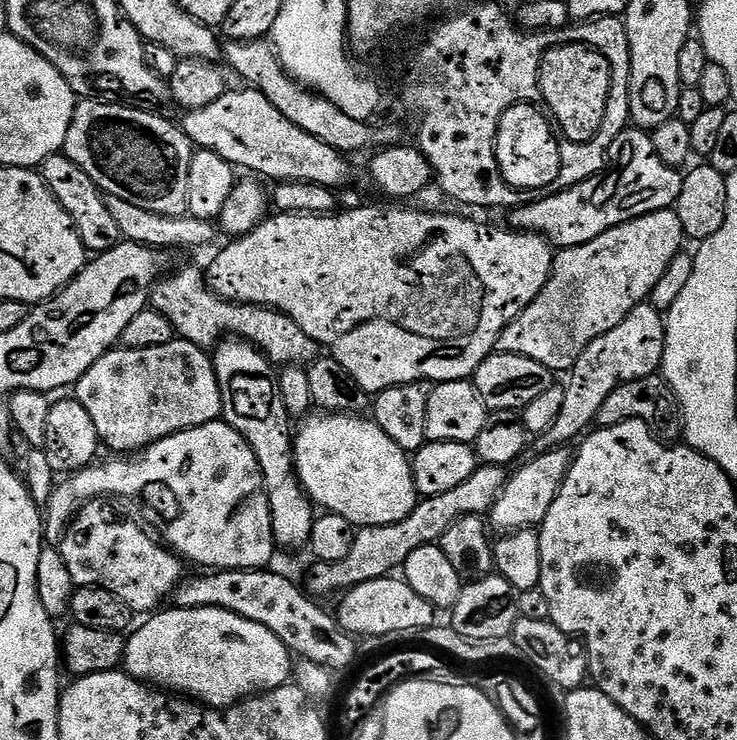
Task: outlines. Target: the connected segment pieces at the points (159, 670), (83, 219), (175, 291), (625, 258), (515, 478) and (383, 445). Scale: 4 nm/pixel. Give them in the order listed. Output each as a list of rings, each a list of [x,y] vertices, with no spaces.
[[[167,608],[149,615],[145,619],[148,621],[132,637],[127,637],[122,668],[135,680],[168,694],[191,698],[209,708],[231,708],[250,696],[272,692],[289,683],[294,672],[294,656],[277,634],[271,633],[266,626],[226,609]]]
[[[57,154],[43,160],[38,165],[38,171],[50,194],[54,194],[62,210],[70,214],[72,224],[78,230],[78,238],[82,238],[85,249],[89,253],[99,254],[121,243],[122,237],[118,225],[114,223],[110,209],[106,207],[104,201],[105,193],[100,191],[94,178],[90,178],[90,174],[86,174],[86,170],[78,166],[78,162],[74,162],[69,156]]]
[[[196,268],[174,272],[165,275],[152,287],[150,308],[170,322],[173,333],[179,339],[212,350],[229,334],[235,334],[259,348],[276,366],[307,366],[321,355],[320,345],[315,344],[302,330],[302,326],[298,326],[298,322],[294,322],[294,318],[284,312],[275,312],[272,308],[263,308],[257,304],[235,304],[222,299],[209,288],[201,269],[200,272]]]
[[[664,208],[606,230],[606,234],[582,246],[559,249],[542,294],[506,326],[499,351],[534,358],[534,362],[542,362],[554,374],[567,373],[594,338],[614,330],[634,306],[651,297],[658,278],[666,274],[666,266],[685,244],[678,214],[672,208]]]
[[[568,446],[549,448],[539,453],[529,464],[521,463],[508,477],[502,494],[490,513],[490,528],[493,533],[507,534],[520,528],[536,528],[546,518],[562,482],[572,465],[573,449]]]
[[[312,414],[295,429],[294,451],[296,476],[309,500],[317,509],[333,512],[357,529],[370,526],[390,526],[402,522],[416,509],[418,493],[412,477],[412,462],[409,453],[403,452],[390,438],[381,432],[375,422],[363,424],[356,414]]]

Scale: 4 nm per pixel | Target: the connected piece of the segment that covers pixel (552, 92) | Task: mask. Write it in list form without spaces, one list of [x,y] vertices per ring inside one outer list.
[[[558,44],[541,55],[539,82],[539,99],[544,99],[543,107],[558,125],[559,135],[568,144],[589,144],[602,130],[612,89],[610,62],[585,44]]]

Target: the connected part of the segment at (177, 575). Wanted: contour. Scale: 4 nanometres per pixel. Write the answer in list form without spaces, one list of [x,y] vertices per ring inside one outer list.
[[[97,498],[83,505],[72,517],[58,549],[76,586],[110,590],[130,606],[133,614],[155,613],[185,579],[185,561],[159,539],[151,540],[134,521],[119,516],[112,504]]]

